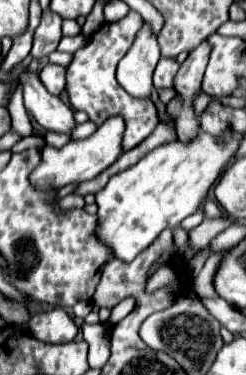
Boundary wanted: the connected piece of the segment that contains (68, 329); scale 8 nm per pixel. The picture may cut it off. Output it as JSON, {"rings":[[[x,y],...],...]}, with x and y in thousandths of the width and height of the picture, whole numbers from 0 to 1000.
{"rings":[[[211,821],[211,827],[179,827],[179,832],[138,837],[114,853],[114,869],[146,901],[203,912],[203,917],[293,912],[317,896],[309,859],[252,821]]]}

